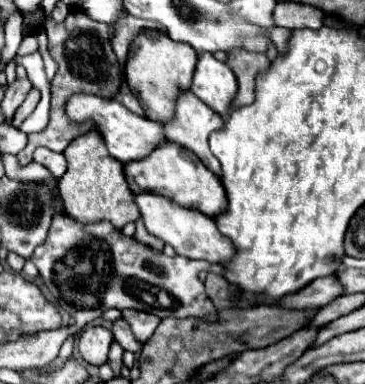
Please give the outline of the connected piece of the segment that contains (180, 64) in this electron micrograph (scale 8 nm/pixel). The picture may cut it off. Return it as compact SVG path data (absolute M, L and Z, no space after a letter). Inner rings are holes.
M143 31L135 37L125 63L125 81L145 109L145 117L167 123L173 119L177 97L191 87L197 65L197 51L187 43L177 43L161 31Z

